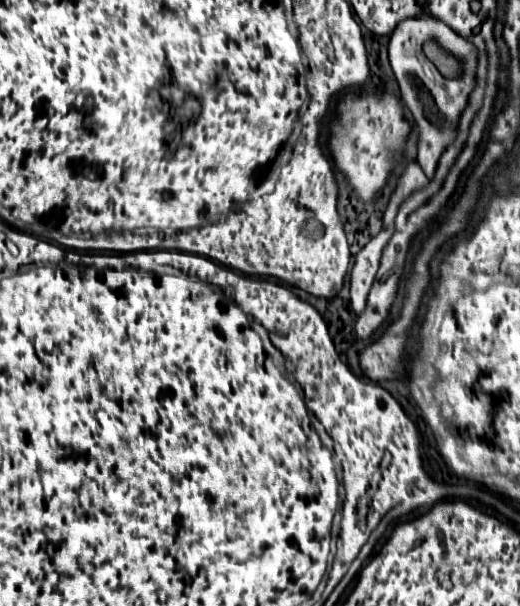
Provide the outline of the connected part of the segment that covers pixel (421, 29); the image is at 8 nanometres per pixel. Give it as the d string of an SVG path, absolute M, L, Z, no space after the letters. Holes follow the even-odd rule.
M421 17L421 19L409 19L397 25L397 29L391 35L389 41L389 61L395 73L395 79L399 83L401 99L405 107L411 111L413 121L419 129L419 143L417 143L417 161L423 167L425 175L431 179L437 167L437 159L443 153L443 149L455 139L459 115L467 103L467 97L475 85L475 67L477 67L477 51L475 47L453 33L443 21L433 17ZM435 41L439 47L443 47L447 53L451 53L455 59L459 59L461 69L465 69L465 79L445 79L431 61L427 61L423 53L423 43Z

